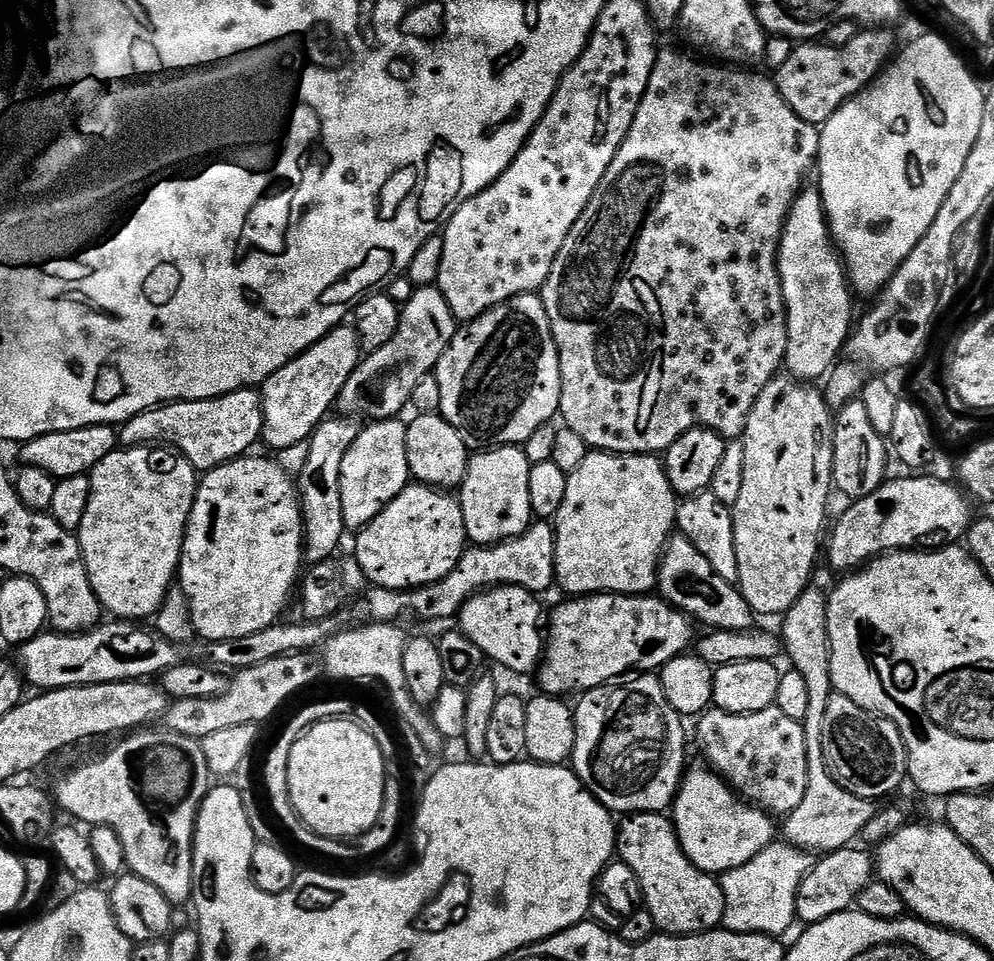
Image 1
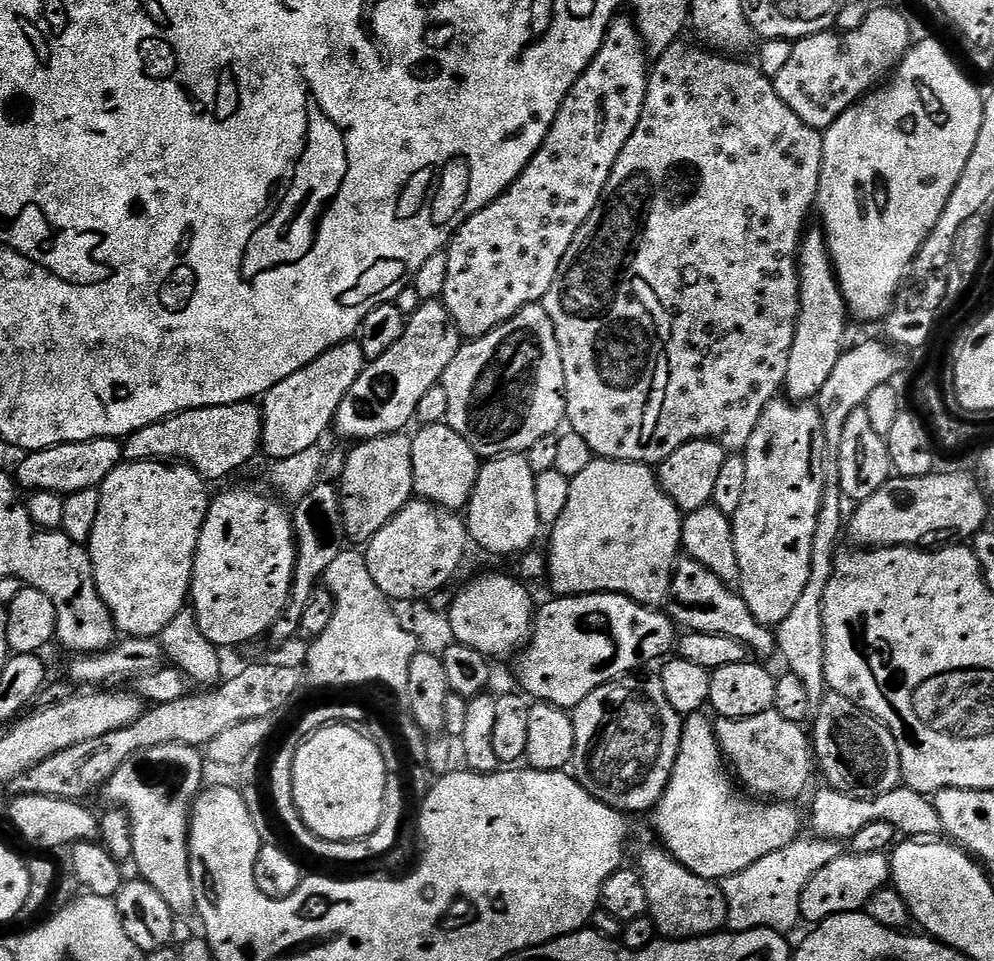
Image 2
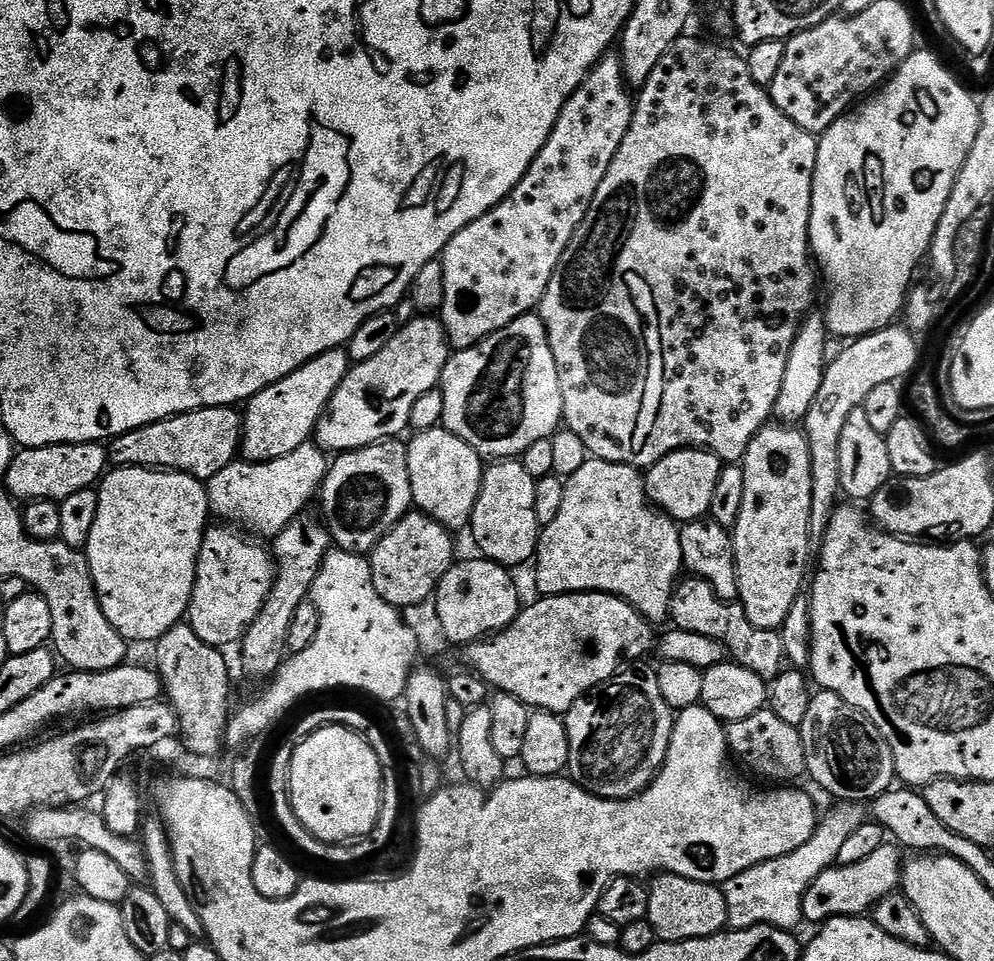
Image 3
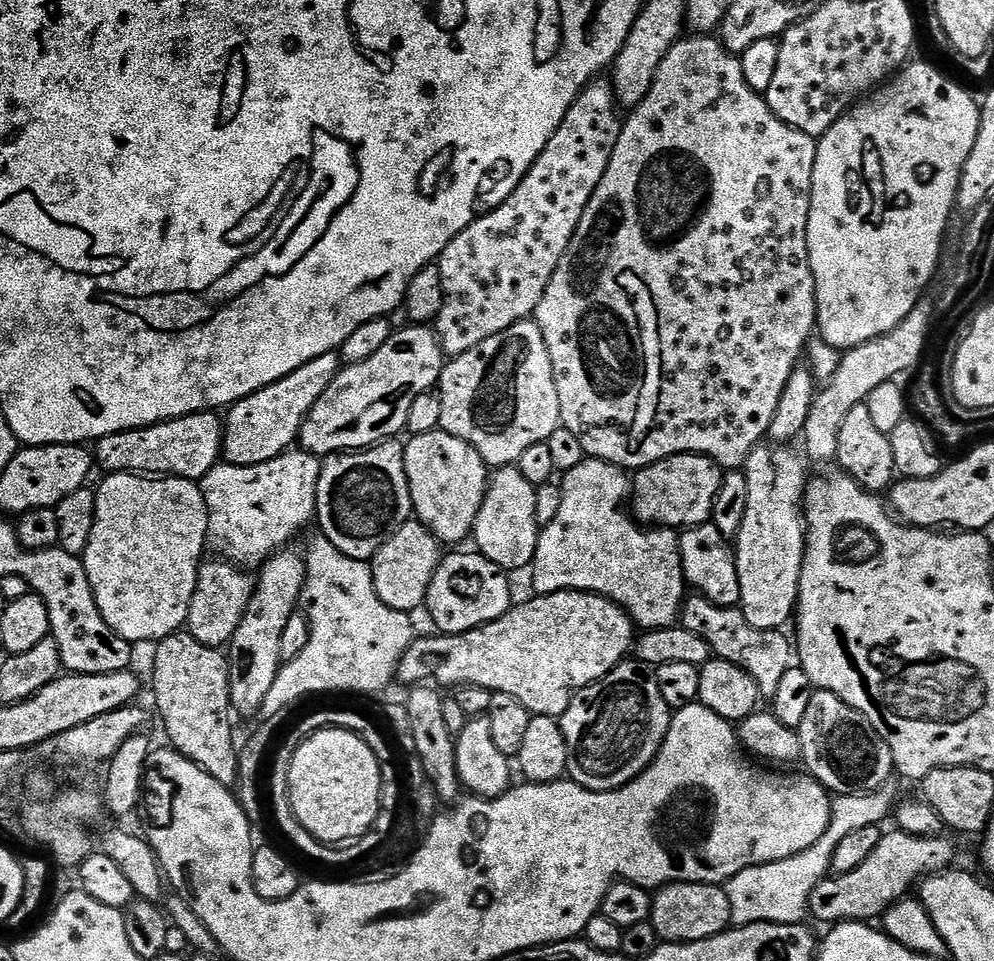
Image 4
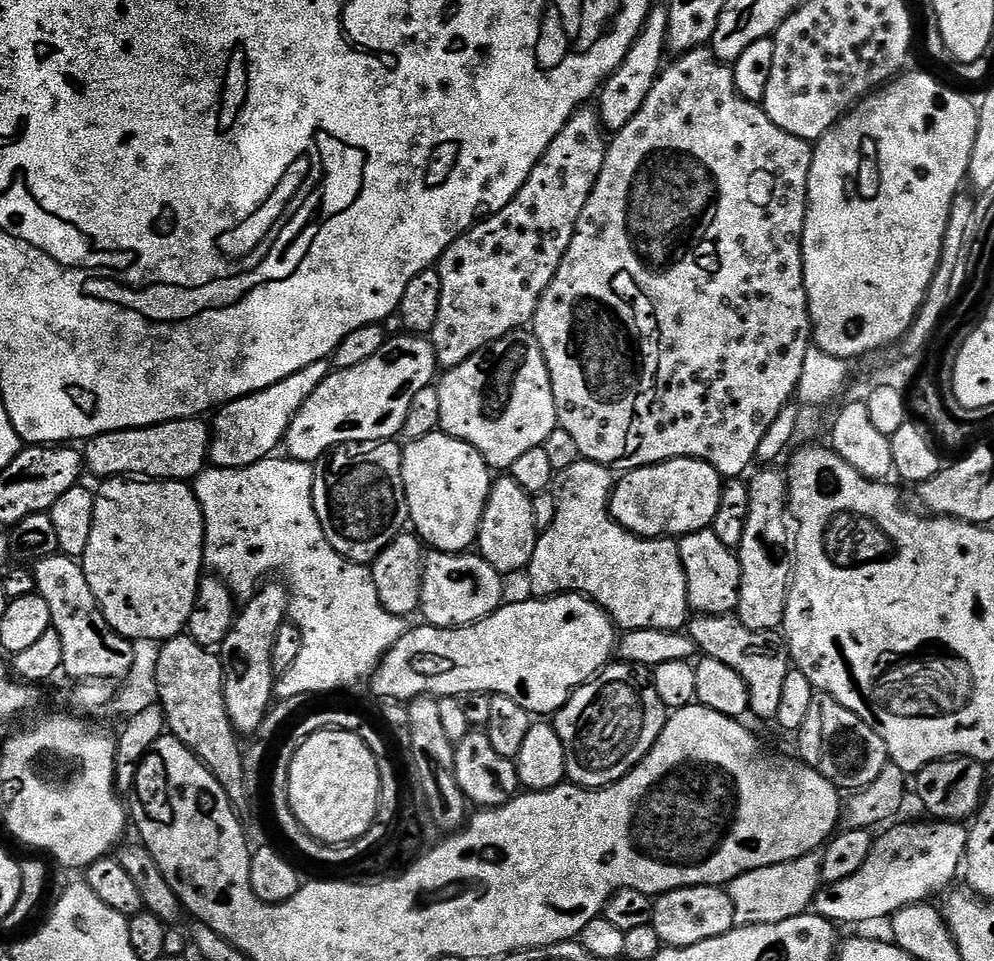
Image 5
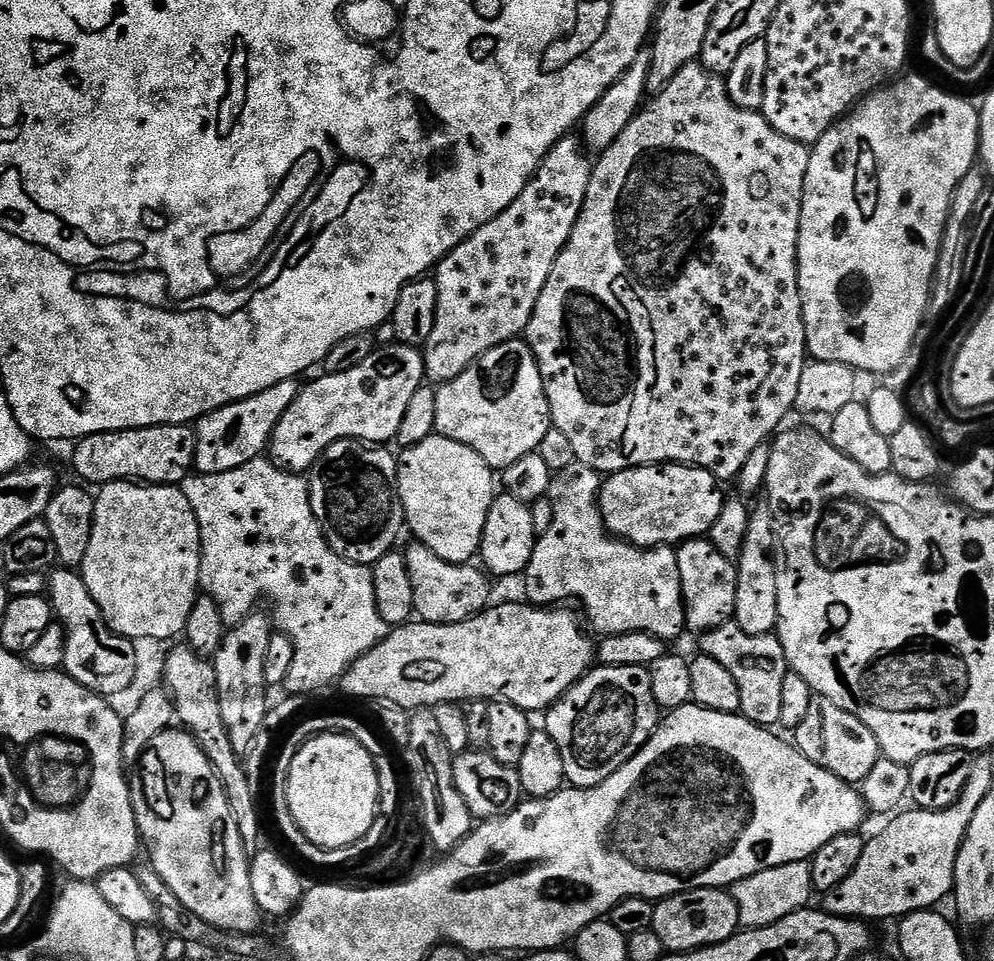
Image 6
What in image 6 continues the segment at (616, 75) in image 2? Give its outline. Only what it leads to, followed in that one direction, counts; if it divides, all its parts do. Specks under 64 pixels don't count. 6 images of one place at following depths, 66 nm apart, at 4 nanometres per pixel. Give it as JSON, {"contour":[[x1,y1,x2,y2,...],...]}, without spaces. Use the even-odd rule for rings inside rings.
{"contour":[[572,134,563,136,542,161,518,199,436,265,434,279,438,286,438,314,434,330,422,349,424,374,433,385,439,386,458,378,458,374,465,372,494,346,502,346,502,342,527,333,534,306,542,294,542,286,546,286,546,278,550,278,550,270,554,270,554,262,578,222,578,214,590,186,594,164,591,159,587,160,589,157,583,143,574,137]]}

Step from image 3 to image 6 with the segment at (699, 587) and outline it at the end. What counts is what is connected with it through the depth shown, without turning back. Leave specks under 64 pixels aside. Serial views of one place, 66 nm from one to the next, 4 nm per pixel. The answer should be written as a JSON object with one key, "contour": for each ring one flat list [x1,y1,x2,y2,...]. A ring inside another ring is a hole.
{"contour":[[729,622,703,633,699,640,699,651,714,658,714,662,722,662,730,678,734,678,740,699,739,715,752,724,759,724,761,728,771,729,779,725,782,718,782,682,786,682,790,671,779,636,771,632,746,634,742,626]]}

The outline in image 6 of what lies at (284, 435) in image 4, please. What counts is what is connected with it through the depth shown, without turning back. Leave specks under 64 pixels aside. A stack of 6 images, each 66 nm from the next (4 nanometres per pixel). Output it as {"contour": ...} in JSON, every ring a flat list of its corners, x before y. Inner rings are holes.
{"contour":[[283,380,270,390,262,390,256,396,239,400,209,412,195,421,196,467,199,474,222,474,246,466,246,462,261,459,272,443,272,435,290,402,300,393,301,385,296,380]]}

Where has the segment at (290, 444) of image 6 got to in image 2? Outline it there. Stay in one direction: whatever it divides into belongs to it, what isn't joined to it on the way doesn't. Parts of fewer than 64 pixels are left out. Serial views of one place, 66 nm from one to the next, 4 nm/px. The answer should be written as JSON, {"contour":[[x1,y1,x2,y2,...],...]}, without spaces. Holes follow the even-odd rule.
{"contour":[[425,299,420,309,407,317,402,338,398,338,386,354,365,363,362,374,358,374,354,386,350,386,338,406,334,432,351,442,403,433,404,427,413,423,422,394,443,381,446,366,454,362,454,354,458,354,461,343,460,331,448,309,439,299]]}

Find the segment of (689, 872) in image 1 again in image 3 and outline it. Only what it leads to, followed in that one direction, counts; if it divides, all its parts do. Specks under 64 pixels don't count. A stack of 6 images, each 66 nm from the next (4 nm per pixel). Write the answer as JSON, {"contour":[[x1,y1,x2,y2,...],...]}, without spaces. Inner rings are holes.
{"contour":[[665,872,651,881,648,897,650,906,647,919,650,926,654,926,657,941,677,944,683,940,717,936,728,928,723,887,706,882,694,882,690,878,682,878]]}

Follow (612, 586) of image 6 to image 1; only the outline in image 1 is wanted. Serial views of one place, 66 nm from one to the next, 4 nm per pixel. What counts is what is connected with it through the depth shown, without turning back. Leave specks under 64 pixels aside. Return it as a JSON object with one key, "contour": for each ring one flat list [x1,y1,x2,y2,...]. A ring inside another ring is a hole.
{"contour":[[589,451,586,462,568,473,566,502,558,510,556,529,556,578,572,598,593,594,642,596,657,587,662,557,676,528,678,493,672,489,668,470,659,455]]}

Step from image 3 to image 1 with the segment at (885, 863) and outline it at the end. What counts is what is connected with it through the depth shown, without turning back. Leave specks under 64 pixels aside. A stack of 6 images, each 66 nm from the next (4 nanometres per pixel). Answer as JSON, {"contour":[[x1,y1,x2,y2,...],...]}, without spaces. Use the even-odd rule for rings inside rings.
{"contour":[[849,846,837,852,821,855,813,863,796,895,796,919,801,925,817,924,839,912,849,911,855,905,858,894,874,879,874,860,863,852,863,847]]}

